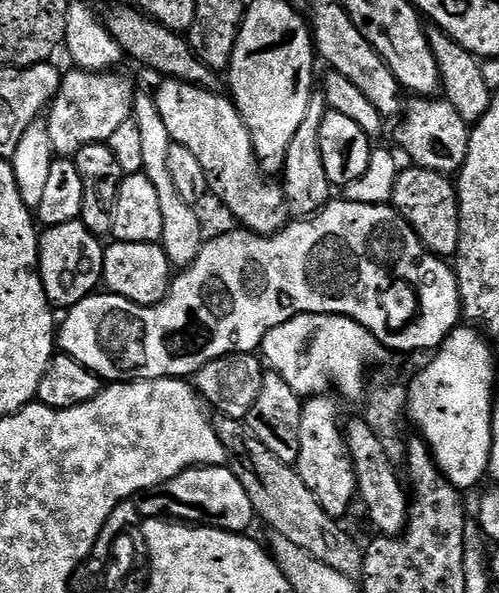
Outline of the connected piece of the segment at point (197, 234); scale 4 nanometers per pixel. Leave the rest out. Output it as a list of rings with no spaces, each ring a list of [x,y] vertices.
[[[136,97],[133,102],[133,120],[137,128],[141,128],[141,145],[145,164],[142,173],[153,180],[153,189],[157,191],[157,200],[161,203],[161,224],[163,225],[163,237],[161,245],[167,253],[167,258],[172,267],[182,268],[188,266],[201,252],[205,235],[203,235],[203,222],[199,219],[199,210],[190,206],[173,185],[173,175],[169,173],[169,148],[172,140],[165,129],[165,123],[161,121],[161,112],[157,112],[157,104],[154,97]]]

